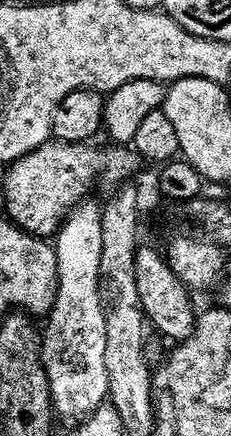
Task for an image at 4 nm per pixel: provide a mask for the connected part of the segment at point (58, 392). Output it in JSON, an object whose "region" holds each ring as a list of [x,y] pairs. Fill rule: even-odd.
{"region":[[[85,200],[79,202],[60,223],[54,235],[56,259],[58,260],[58,292],[52,309],[46,315],[48,323],[42,326],[42,360],[46,368],[46,380],[52,393],[52,408],[64,418],[84,420],[100,405],[105,404],[108,395],[106,351],[106,320],[99,300],[99,260],[102,251],[102,224],[100,223],[101,203]]]}

